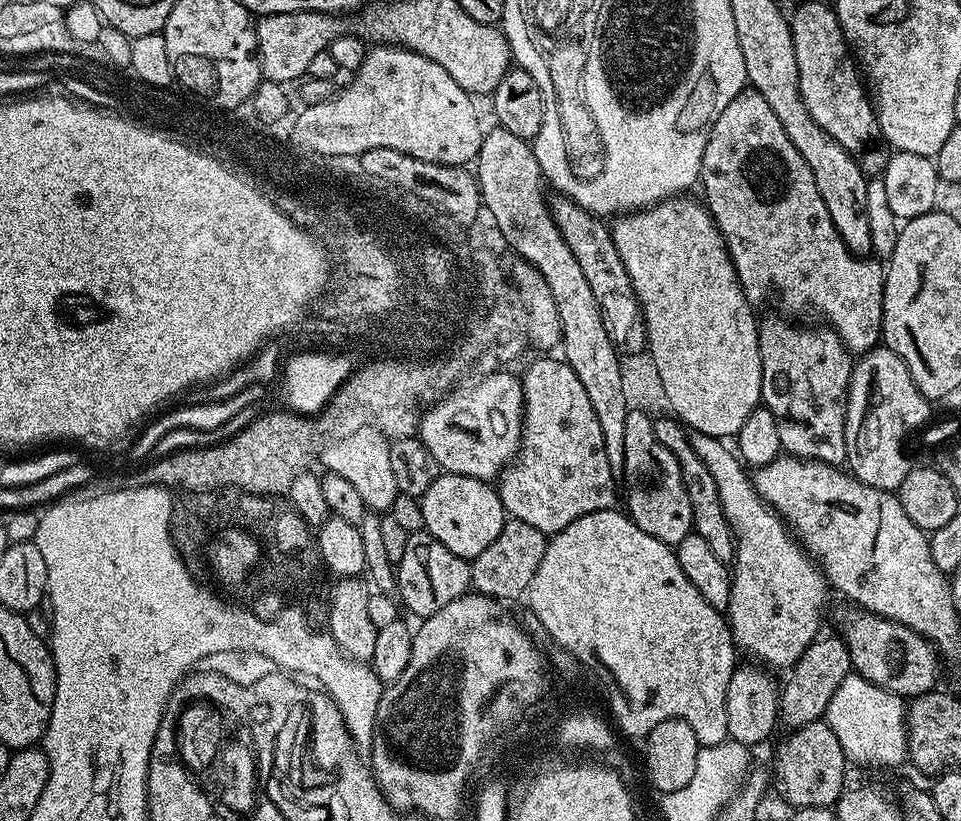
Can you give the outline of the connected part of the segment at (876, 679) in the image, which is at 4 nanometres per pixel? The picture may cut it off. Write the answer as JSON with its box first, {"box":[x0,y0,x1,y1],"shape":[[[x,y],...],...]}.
{"box":[838,606,942,700],"shape":[[[859,606],[849,609],[838,616],[839,631],[857,675],[904,700],[916,699],[937,687],[942,660],[935,645],[901,623],[883,619]]]}

